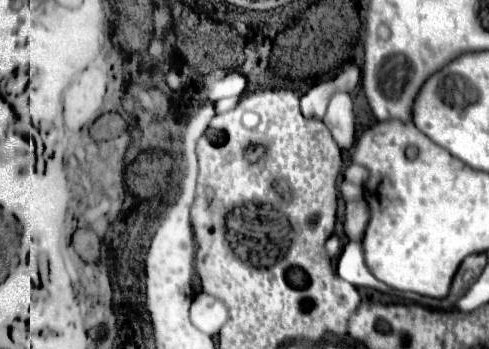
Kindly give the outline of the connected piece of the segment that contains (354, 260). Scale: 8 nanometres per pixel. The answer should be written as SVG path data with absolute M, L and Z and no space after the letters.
M351 240L345 244L339 262L337 262L337 272L343 280L351 282L353 286L363 286L363 288L373 288L383 294L395 294L395 288L383 284L381 280L375 280L371 276L371 270L367 268L363 260L363 246L361 240Z

